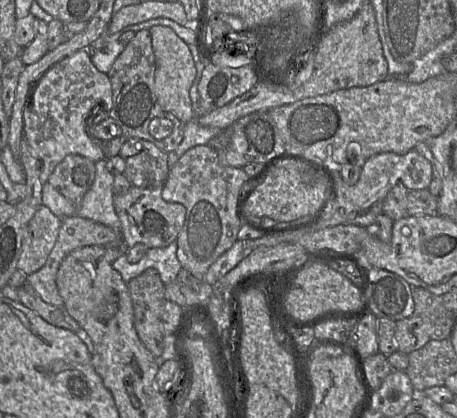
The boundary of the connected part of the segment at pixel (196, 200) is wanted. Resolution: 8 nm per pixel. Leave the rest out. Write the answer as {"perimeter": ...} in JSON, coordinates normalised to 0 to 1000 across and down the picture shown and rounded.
{"perimeter":[[[431,347],[409,359],[372,402],[368,423],[354,450],[354,474],[365,483],[403,490],[407,522],[387,579],[387,617],[396,639],[411,646],[438,672],[455,641],[519,574],[527,533],[516,514],[516,488],[527,445],[543,419],[532,402],[490,397],[479,383],[475,361],[460,347]]]}

